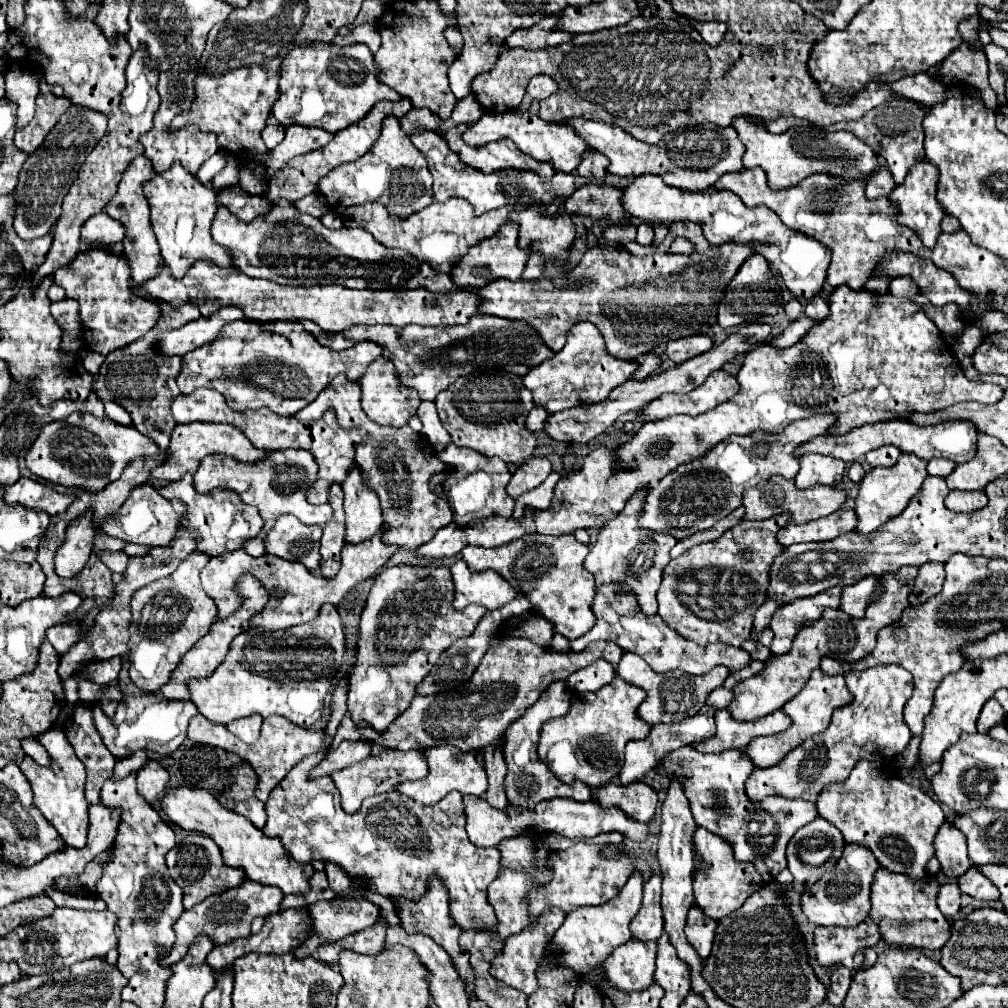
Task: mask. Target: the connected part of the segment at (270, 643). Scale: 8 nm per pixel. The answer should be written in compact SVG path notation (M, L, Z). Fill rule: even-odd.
M325 604L317 616L317 620L293 626L279 632L265 632L265 630L243 630L239 636L233 638L231 648L225 660L217 666L209 680L193 680L189 682L191 702L197 704L199 712L217 724L229 724L235 718L245 718L259 714L263 718L269 716L283 716L299 728L311 728L323 714L325 696L331 692L333 678L337 670L343 666L345 648L345 630L341 616L333 604Z

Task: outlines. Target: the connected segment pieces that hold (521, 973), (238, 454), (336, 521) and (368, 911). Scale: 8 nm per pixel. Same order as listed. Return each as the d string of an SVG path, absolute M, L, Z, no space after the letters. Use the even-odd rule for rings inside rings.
M549 910L549 912L543 912L537 920L537 924L531 924L529 928L525 928L521 934L513 934L505 940L503 944L503 950L501 954L495 956L493 964L491 964L491 976L505 982L507 986L511 988L517 988L521 992L525 992L527 996L533 994L537 988L539 988L539 982L537 982L537 960L541 958L541 954L545 952L549 940L553 938L555 930L563 924L563 914L561 910Z
M193 422L193 424L177 424L173 434L171 434L171 444L169 444L171 456L165 464L157 466L153 470L151 480L181 480L183 474L195 474L201 460L209 454L223 454L229 458L235 458L239 462L259 462L263 460L269 450L259 450L253 448L253 444L243 436L239 428L233 428L229 424L215 424L215 422Z
M339 484L329 488L329 504L333 506L333 522L323 528L321 536L321 576L333 578L339 570L341 548L345 546L345 514L343 514L343 490Z
M341 898L315 902L307 906L307 912L317 934L315 942L305 944L309 952L325 942L333 942L373 926L377 922L377 916L381 914L379 906L367 900L341 900Z

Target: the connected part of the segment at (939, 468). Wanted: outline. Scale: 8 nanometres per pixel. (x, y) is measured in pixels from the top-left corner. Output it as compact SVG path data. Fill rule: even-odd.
M931 458L929 464L927 464L927 472L933 474L933 476L949 476L955 468L955 462L951 460L945 460L945 458Z

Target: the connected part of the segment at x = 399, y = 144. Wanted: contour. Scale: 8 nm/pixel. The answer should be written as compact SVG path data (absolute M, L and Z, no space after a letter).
M387 116L383 120L379 140L365 156L329 172L329 176L321 178L321 184L317 184L317 188L327 198L331 210L337 214L355 204L381 202L389 210L389 214L405 220L433 202L431 172L427 168L427 160L423 152L419 152L405 136L405 132L401 132L397 118L393 116Z

